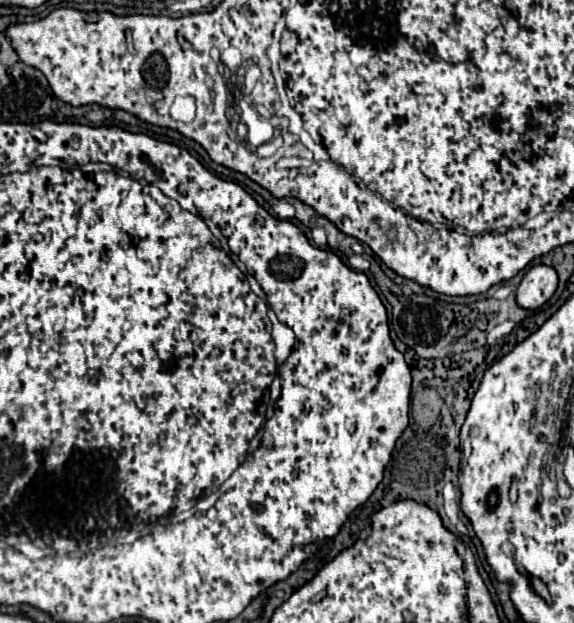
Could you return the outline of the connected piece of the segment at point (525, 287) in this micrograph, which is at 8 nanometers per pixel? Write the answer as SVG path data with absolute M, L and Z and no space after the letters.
M544 264L532 266L524 274L518 286L518 292L516 292L518 306L522 308L542 306L556 292L556 286L558 286L558 274L552 266L544 266Z

